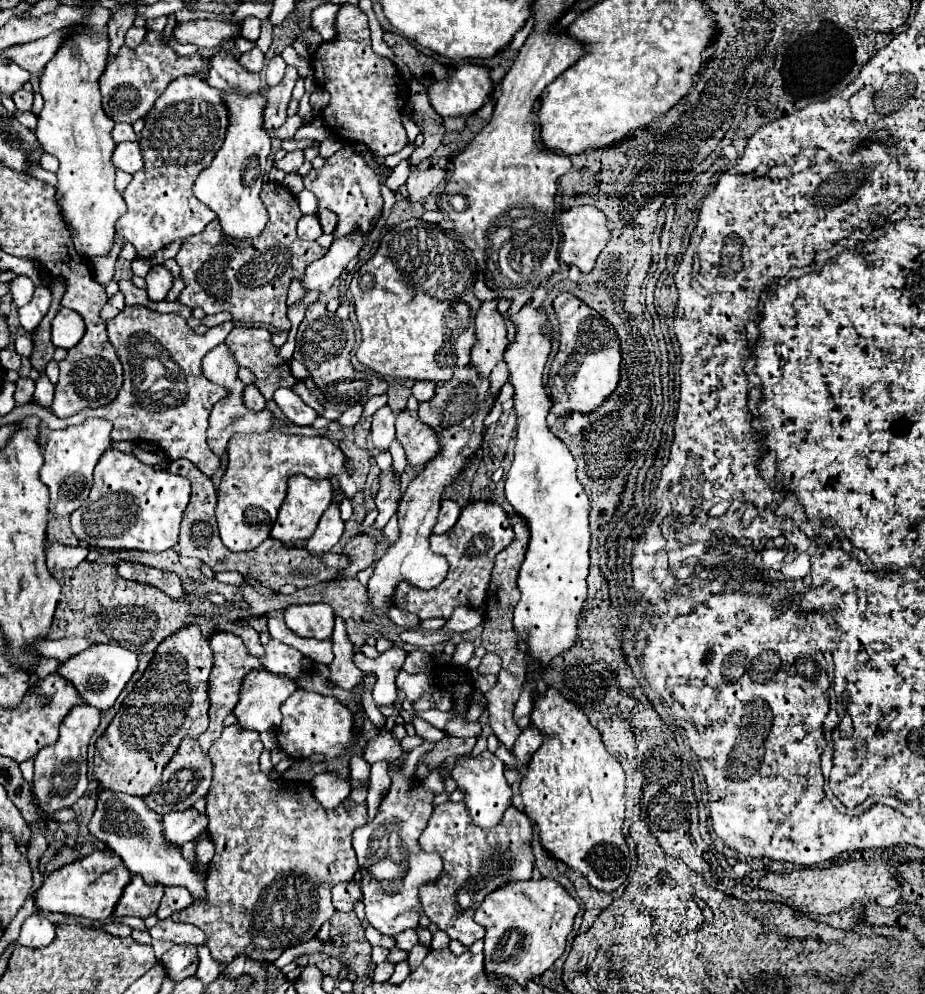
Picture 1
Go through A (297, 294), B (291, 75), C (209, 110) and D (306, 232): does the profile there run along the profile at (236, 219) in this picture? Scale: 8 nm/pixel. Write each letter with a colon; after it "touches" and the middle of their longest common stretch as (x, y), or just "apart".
A: apart
B: touches (264, 109)
C: touches (211, 161)
D: apart

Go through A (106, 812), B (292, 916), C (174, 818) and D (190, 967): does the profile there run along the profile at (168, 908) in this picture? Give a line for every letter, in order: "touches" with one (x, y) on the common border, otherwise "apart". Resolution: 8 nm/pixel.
A: touches (184, 887)
B: touches (184, 908)
C: apart
D: apart

